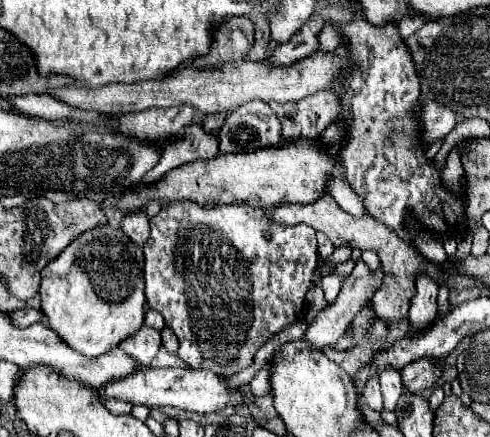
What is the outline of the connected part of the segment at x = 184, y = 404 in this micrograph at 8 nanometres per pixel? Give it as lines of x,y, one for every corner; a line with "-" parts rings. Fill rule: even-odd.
141,368
133,374
109,382
103,390
97,390
99,398
117,398
127,404
141,404
147,408
163,408
163,406
175,406
181,410
191,410
199,414
207,414
213,410
221,410
229,404
243,406
243,396
239,390
231,390
225,384
225,378
213,376
213,372
205,370
193,370
193,368

